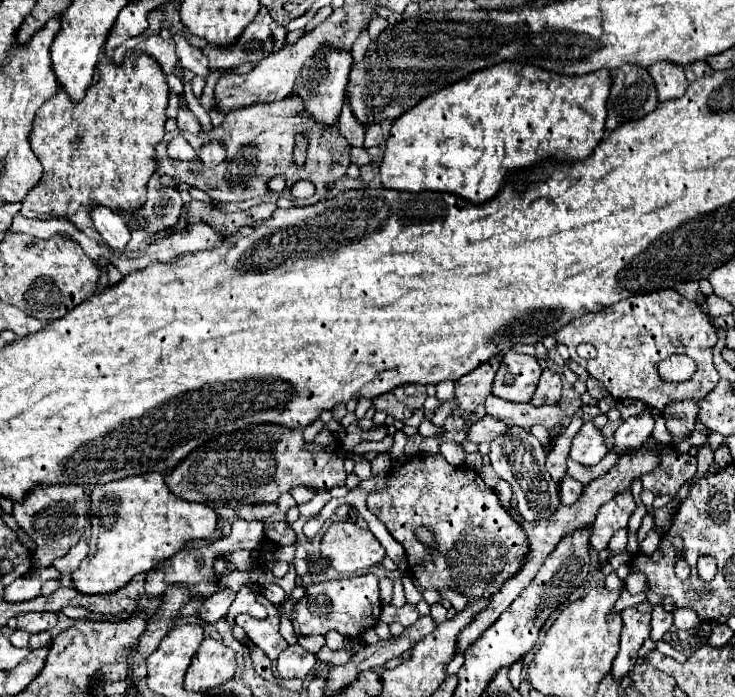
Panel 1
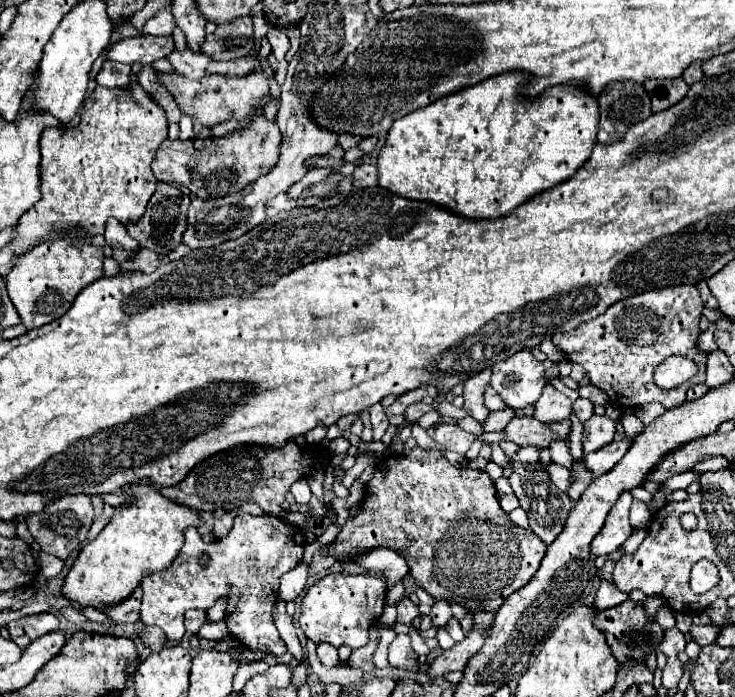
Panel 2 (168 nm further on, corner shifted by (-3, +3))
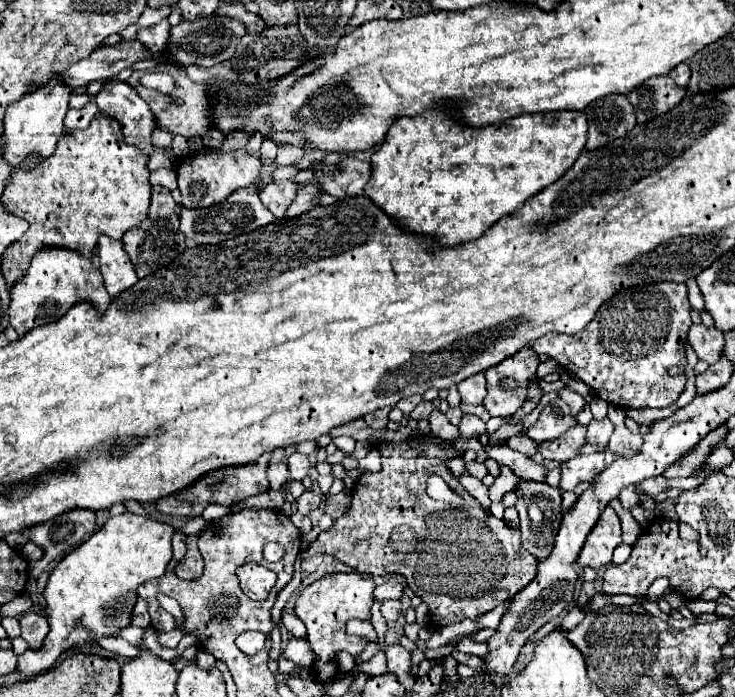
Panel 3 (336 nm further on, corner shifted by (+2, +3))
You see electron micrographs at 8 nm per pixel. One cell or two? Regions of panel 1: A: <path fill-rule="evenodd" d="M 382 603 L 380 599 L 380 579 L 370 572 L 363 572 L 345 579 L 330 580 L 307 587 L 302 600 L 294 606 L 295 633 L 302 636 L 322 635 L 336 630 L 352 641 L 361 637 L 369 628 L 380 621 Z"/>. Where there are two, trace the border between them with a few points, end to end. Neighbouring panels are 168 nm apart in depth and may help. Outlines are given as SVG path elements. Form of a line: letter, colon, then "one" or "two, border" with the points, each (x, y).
A: one

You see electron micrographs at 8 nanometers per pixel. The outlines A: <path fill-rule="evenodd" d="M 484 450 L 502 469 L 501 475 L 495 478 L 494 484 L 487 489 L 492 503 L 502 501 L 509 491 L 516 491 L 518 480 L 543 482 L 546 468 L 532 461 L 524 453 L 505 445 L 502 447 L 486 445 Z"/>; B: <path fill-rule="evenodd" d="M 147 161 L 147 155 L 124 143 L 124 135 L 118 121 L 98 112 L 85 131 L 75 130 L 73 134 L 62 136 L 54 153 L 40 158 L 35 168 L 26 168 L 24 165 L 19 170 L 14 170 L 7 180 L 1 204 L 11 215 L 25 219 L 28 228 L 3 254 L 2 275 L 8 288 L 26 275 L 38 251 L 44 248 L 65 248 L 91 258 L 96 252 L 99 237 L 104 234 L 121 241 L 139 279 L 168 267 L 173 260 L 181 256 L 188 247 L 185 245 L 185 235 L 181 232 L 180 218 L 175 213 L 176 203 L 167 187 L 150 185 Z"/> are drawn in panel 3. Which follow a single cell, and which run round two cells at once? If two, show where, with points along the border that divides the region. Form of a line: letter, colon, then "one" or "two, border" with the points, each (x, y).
A: two, border (500, 466), (502, 464), (519, 479)
B: two, border (152, 187), (150, 203), (145, 217), (140, 223), (129, 228), (122, 235), (121, 239)

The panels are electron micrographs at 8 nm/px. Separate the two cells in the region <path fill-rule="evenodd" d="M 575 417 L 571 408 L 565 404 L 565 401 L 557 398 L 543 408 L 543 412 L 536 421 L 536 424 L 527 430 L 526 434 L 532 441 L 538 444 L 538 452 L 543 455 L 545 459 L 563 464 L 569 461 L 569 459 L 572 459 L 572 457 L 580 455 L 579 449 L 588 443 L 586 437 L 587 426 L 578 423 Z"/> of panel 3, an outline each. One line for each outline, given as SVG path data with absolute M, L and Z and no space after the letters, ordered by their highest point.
M557 398L543 408L536 424L526 434L537 444L554 441L578 422L575 417L565 401Z
M577 422L565 432L564 436L548 443L538 444L538 452L549 461L563 464L580 455L579 449L588 443L586 434L587 426Z

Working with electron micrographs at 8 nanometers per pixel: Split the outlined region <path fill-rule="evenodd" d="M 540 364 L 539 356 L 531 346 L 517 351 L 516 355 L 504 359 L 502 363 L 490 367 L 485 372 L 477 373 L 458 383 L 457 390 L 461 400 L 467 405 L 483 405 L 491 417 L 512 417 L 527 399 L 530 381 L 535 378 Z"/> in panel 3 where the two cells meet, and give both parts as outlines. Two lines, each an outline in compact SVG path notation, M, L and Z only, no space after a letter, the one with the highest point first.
M531 346L517 351L516 355L504 359L502 363L490 367L484 372L486 378L487 394L483 399L483 407L491 417L512 417L515 412L525 403L527 399L530 381L535 378L537 368L540 364L539 356Z
M484 372L477 373L472 377L458 383L457 390L461 400L467 405L481 405L487 394L486 378Z

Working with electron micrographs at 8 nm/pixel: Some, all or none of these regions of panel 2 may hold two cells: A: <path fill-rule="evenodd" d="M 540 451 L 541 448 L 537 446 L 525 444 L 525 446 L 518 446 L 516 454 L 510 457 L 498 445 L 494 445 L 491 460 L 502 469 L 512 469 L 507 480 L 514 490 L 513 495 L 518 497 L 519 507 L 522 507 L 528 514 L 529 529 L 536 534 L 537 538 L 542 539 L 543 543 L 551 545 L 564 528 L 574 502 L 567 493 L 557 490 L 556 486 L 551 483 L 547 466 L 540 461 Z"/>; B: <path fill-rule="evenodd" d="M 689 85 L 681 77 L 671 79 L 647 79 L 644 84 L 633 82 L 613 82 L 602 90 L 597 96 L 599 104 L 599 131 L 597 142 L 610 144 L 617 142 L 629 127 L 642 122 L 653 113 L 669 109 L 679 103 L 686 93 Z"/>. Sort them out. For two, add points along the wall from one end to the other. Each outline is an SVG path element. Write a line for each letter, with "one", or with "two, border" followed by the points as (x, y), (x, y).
A: one
B: two, border (644, 84), (643, 86), (650, 100), (650, 108), (653, 112)

